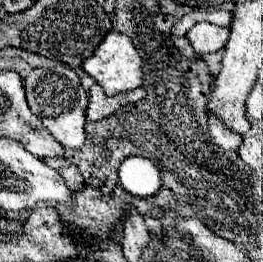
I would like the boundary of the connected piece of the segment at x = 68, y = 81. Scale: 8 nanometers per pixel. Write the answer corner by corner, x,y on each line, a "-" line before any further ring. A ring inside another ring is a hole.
56,65
54,69
34,69
26,79
26,99
34,115
38,115
44,123
44,127
64,145
66,149
80,149
86,141
86,105
88,105
88,95
86,89
80,85
80,79
76,71
68,65

